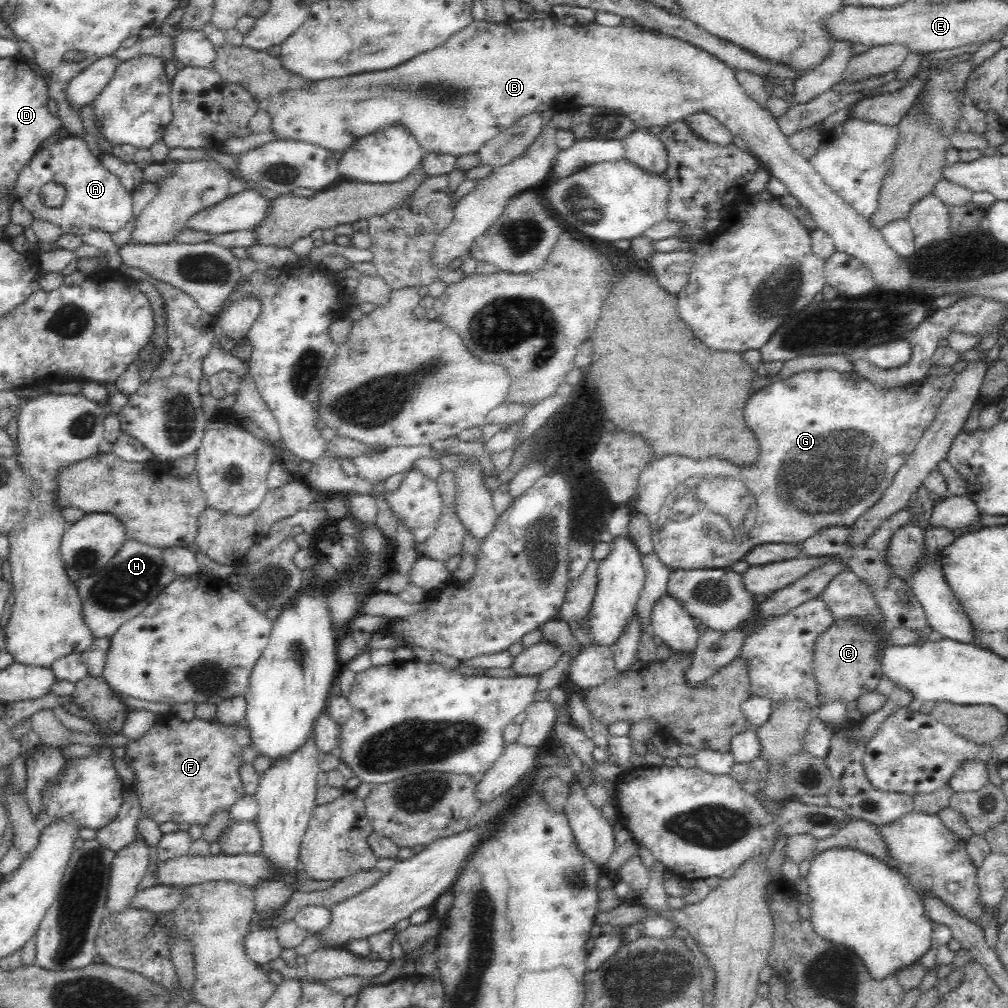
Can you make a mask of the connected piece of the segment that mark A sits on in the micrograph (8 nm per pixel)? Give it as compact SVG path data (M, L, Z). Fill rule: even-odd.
M72 136L51 143L36 153L18 173L14 192L16 200L22 203L22 206L28 210L34 219L60 226L63 234L82 236L96 230L112 234L124 228L133 214L133 194L122 185L116 174L102 165L100 157L92 153L92 149L84 139ZM49 183L55 183L65 189L65 200L59 208L51 208L44 204L40 190Z

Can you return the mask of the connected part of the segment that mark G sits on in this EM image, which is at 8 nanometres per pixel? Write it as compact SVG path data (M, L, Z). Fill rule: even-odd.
M810 370L794 373L786 380L776 380L772 386L766 388L768 394L758 394L758 392L752 394L750 402L746 404L744 410L746 422L758 434L760 448L762 448L762 456L760 456L756 466L750 466L750 468L742 466L740 468L740 466L732 466L731 462L725 460L720 462L716 458L710 458L706 462L692 462L690 458L682 458L682 456L666 456L662 460L652 460L644 466L644 470L640 474L639 499L634 511L640 511L646 515L646 518L650 519L654 550L658 553L658 558L671 570L694 570L695 568L714 570L714 568L730 567L737 560L742 560L750 547L764 543L800 545L803 540L816 534L821 528L835 524L853 525L855 520L882 496L886 487L892 482L892 478L896 476L898 469L916 450L916 446L922 440L924 432L936 420L936 414L938 414L942 402L946 400L946 396L952 390L957 376L958 373L953 370L945 375L930 375L928 373L916 382L911 382L906 386L897 386L892 390L875 387L869 380L862 378L854 371L840 373L833 370Z

